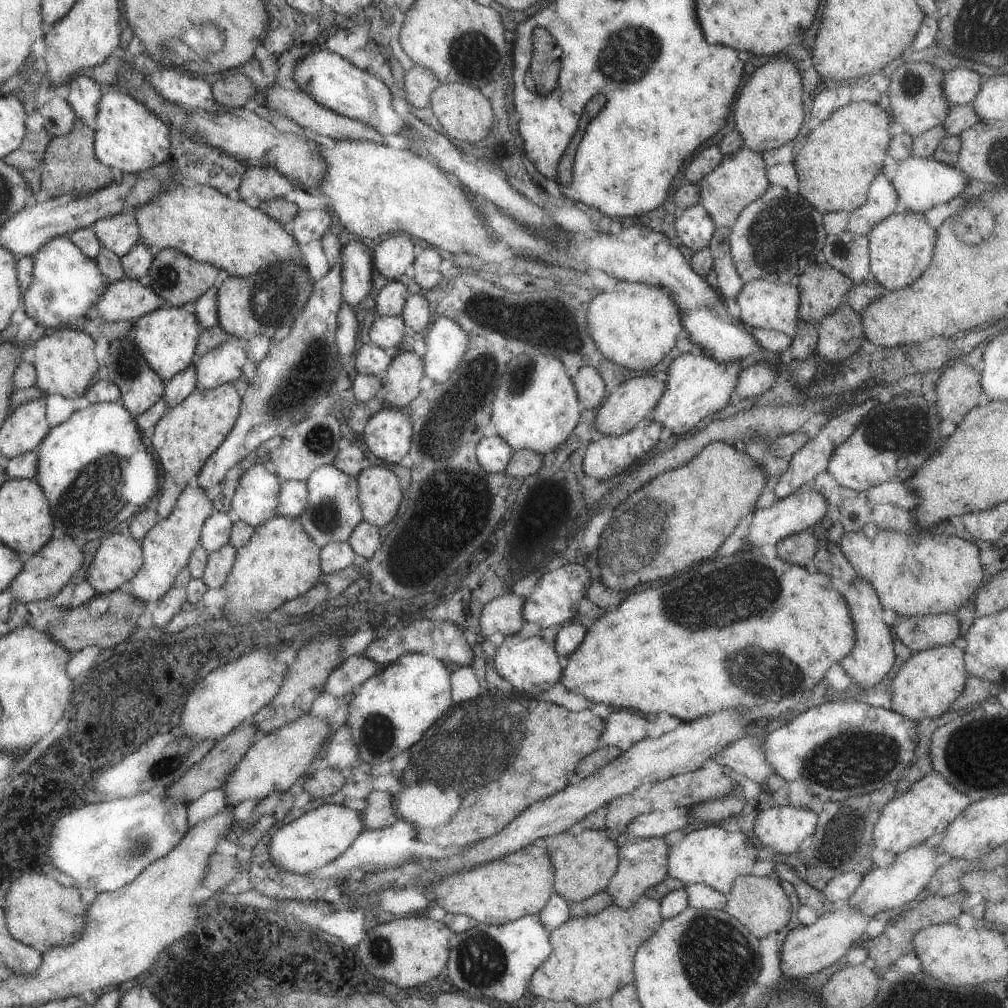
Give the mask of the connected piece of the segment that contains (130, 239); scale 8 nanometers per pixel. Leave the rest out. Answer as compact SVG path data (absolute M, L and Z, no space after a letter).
M120 212L109 218L102 218L91 225L100 248L122 257L139 240L139 232L132 213Z

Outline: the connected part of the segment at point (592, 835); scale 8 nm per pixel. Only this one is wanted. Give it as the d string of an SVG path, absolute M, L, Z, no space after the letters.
M605 807L597 808L583 820L579 820L567 831L545 837L542 843L549 854L553 868L553 893L565 902L576 903L598 892L605 891L609 878L617 868L617 844L603 832L605 828Z

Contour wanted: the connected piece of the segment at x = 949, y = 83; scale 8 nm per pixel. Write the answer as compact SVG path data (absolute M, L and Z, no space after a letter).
M955 67L944 73L941 88L949 106L965 105L973 100L979 88L982 77L965 67Z

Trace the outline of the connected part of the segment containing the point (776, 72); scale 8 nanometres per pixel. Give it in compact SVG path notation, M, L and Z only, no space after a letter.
M773 58L767 64L755 68L755 72L735 96L731 120L737 132L731 130L719 140L717 148L722 156L733 154L741 147L761 153L797 141L799 128L803 124L802 102L805 93L801 89L801 77L791 60L785 62L782 58Z

